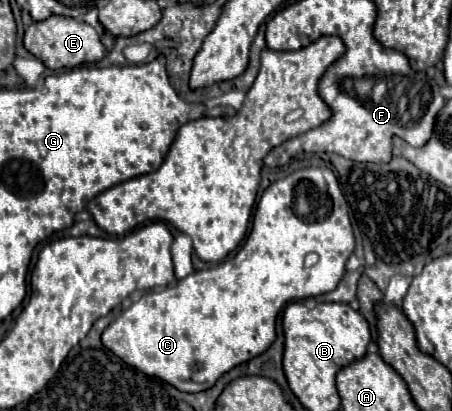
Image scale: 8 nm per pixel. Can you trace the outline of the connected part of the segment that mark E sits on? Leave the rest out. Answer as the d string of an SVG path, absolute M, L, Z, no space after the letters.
M48 17L44 21L32 23L24 33L24 47L48 69L72 69L84 63L96 63L106 53L100 43L100 35L94 31L94 27L68 17Z

